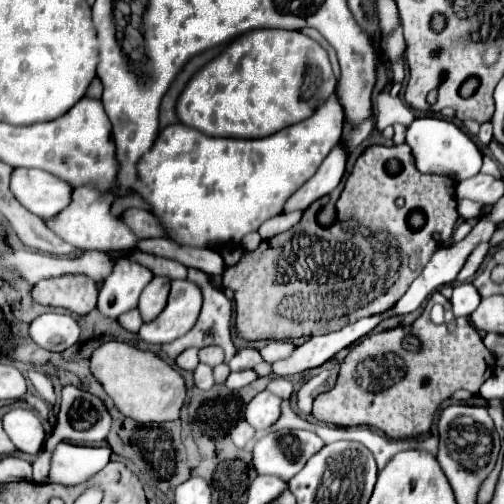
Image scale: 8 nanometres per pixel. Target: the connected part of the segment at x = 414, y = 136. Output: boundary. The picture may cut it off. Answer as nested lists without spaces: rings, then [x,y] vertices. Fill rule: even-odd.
[[[420,117],[406,129],[406,143],[412,149],[416,167],[420,173],[446,175],[454,181],[462,181],[470,175],[476,175],[482,167],[482,153],[474,141],[462,133],[454,123],[438,117]]]

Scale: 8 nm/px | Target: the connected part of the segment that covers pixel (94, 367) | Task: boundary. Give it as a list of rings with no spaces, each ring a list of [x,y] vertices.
[[[108,341],[92,351],[90,371],[124,417],[130,417],[138,423],[162,423],[178,419],[186,397],[184,379],[158,355],[140,351],[134,345],[122,341]]]

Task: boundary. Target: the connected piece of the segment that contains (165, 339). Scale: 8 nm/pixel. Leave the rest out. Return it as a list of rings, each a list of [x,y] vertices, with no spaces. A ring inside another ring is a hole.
[[[172,281],[168,305],[150,323],[144,323],[138,331],[140,341],[148,345],[164,345],[186,335],[194,327],[202,307],[200,289],[190,281]]]

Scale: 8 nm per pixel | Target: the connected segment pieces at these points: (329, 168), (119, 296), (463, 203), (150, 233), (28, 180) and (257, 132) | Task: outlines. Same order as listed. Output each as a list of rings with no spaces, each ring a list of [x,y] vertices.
[[[338,143],[336,147],[332,147],[332,151],[328,153],[328,157],[322,161],[320,169],[316,171],[314,177],[310,177],[284,205],[284,213],[288,211],[304,211],[308,209],[316,199],[332,193],[346,169],[346,159],[348,159],[348,151],[342,143]]]
[[[124,257],[118,259],[114,271],[102,283],[98,295],[98,311],[104,317],[116,319],[118,315],[136,309],[138,297],[142,289],[152,281],[152,277],[154,275],[150,269]]]
[[[469,199],[458,200],[457,211],[460,217],[464,220],[479,219],[482,216],[483,206],[476,201],[470,201]]]
[[[132,207],[132,209],[126,209],[120,217],[124,219],[126,225],[130,225],[130,229],[134,231],[134,235],[140,237],[140,239],[166,235],[164,229],[162,229],[162,225],[154,219],[154,215],[148,213],[148,211],[144,211],[144,209]]]
[[[18,167],[12,171],[10,189],[14,197],[34,215],[52,217],[70,203],[72,187],[42,169]]]
[[[256,29],[256,31],[248,31],[240,37],[236,37],[228,47],[224,47],[224,51],[214,57],[210,63],[206,63],[200,71],[196,71],[190,81],[186,83],[184,91],[178,95],[176,99],[176,115],[178,115],[178,121],[182,125],[188,125],[204,135],[210,135],[210,137],[240,137],[240,139],[260,139],[260,137],[268,137],[288,125],[294,125],[306,117],[310,117],[314,113],[314,109],[330,95],[334,93],[336,89],[336,77],[332,75],[332,67],[330,67],[330,61],[328,61],[328,53],[310,37],[306,37],[304,33],[300,31],[286,31],[286,29]]]

